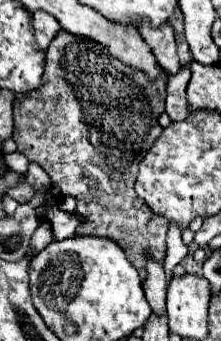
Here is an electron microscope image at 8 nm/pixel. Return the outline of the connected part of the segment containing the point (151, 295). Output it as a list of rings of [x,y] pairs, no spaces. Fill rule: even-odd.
[[[147,258],[147,278],[143,282],[143,290],[153,314],[157,316],[165,314],[165,288],[167,288],[167,280],[165,280],[163,264],[153,258]]]

